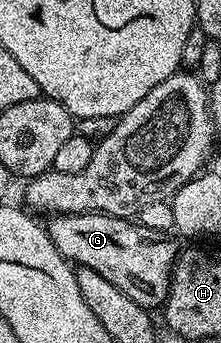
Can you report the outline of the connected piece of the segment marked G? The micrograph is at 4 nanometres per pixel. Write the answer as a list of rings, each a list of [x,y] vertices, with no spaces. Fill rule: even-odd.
[[[59,215],[48,220],[50,223],[47,223],[47,230],[49,232],[49,236],[51,237],[51,241],[55,245],[55,249],[59,249],[59,253],[65,259],[69,260],[70,264],[76,265],[77,267],[86,267],[87,269],[95,269],[95,273],[99,273],[99,277],[107,277],[107,281],[111,281],[111,285],[115,285],[115,289],[119,289],[123,293],[127,293],[127,297],[131,297],[131,301],[135,301],[139,306],[146,309],[154,309],[153,307],[160,308],[162,304],[164,304],[165,299],[169,296],[169,281],[173,277],[173,264],[177,262],[177,256],[179,254],[179,246],[177,247],[178,240],[176,238],[168,239],[167,236],[164,235],[161,231],[156,231],[153,227],[144,227],[141,223],[133,223],[137,221],[130,221],[129,219],[120,219],[119,217],[115,217],[114,215]]]

